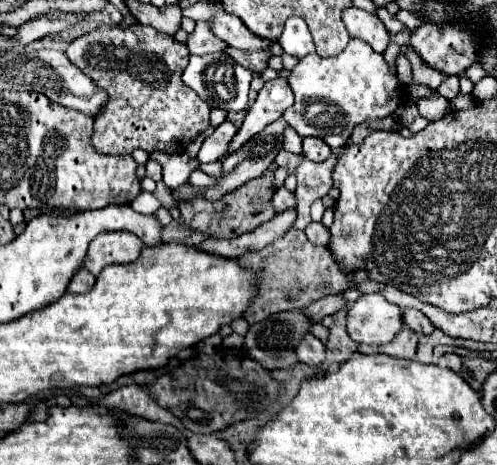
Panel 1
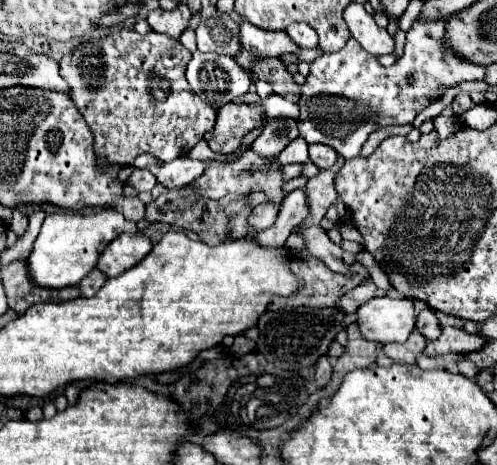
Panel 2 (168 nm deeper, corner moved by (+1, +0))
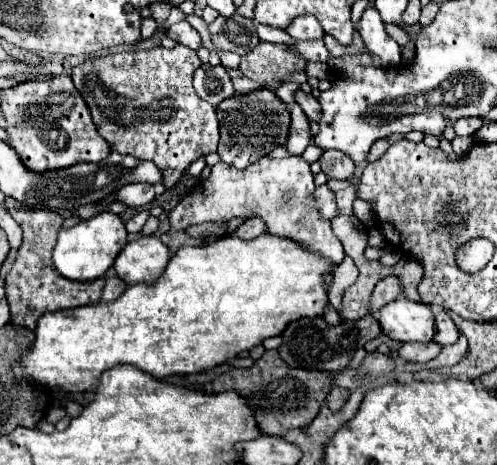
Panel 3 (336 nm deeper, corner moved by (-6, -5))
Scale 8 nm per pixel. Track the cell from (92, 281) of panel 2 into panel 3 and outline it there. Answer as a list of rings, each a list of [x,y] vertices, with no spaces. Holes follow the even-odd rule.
[[[105,276],[105,286],[103,286],[103,296],[101,300],[103,302],[113,302],[115,298],[119,298],[123,292],[125,292],[127,284],[117,278],[117,276]]]

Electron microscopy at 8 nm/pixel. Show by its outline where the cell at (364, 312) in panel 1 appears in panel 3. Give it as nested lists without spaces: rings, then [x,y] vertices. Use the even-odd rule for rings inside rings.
[[[399,296],[377,312],[381,330],[405,344],[405,342],[429,342],[433,340],[433,314],[429,306]]]

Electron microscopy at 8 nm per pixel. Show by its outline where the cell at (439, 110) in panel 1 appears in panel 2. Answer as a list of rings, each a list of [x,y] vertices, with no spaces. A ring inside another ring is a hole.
[[[438,115],[438,117],[434,119],[434,129],[436,129],[440,139],[446,139],[450,137],[454,131],[462,129],[462,123],[460,123],[460,119],[456,119],[456,117],[442,117],[442,115]]]

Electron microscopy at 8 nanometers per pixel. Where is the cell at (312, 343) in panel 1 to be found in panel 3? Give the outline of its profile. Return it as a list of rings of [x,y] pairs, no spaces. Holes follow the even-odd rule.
[[[331,386],[331,392],[327,394],[327,406],[329,406],[333,412],[337,412],[337,410],[343,406],[343,402],[347,400],[347,396],[349,396],[349,390],[347,390],[347,388]]]

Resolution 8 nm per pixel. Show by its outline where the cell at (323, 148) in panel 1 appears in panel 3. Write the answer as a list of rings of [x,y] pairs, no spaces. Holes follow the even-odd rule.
[[[323,152],[323,156],[319,158],[321,170],[335,180],[349,180],[353,176],[353,160],[347,160],[347,156],[343,156],[343,152]]]

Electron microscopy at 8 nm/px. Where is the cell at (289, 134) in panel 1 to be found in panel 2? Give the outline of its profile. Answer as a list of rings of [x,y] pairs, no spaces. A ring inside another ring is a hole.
[[[302,137],[294,139],[294,141],[278,155],[278,161],[280,161],[282,165],[286,165],[286,163],[306,163],[306,161],[308,161],[308,143],[306,143]]]

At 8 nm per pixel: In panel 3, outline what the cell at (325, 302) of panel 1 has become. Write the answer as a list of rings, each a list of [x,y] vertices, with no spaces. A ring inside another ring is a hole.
[[[387,276],[383,278],[373,294],[371,294],[371,314],[375,314],[379,308],[383,308],[385,304],[393,302],[397,296],[401,294],[401,282],[395,278],[395,276]]]

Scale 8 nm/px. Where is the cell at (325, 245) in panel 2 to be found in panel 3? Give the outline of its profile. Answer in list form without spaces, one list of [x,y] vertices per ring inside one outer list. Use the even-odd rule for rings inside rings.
[[[263,156],[245,170],[217,162],[211,168],[211,174],[205,180],[199,180],[193,190],[179,200],[179,204],[169,212],[169,218],[173,228],[185,230],[187,226],[199,222],[259,216],[265,220],[271,234],[299,242],[299,246],[327,258],[333,266],[339,266],[343,262],[343,244],[333,234],[331,222],[323,220],[315,210],[315,202],[311,198],[313,190],[313,174],[301,156],[287,156],[281,160]]]

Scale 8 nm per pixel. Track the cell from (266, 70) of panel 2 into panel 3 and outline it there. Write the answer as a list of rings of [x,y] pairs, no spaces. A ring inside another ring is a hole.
[[[299,90],[299,92],[295,92],[295,102],[303,108],[303,112],[307,114],[309,120],[319,122],[319,118],[321,118],[321,106],[319,106],[319,102],[317,102],[317,98],[313,94],[305,94],[303,90]]]

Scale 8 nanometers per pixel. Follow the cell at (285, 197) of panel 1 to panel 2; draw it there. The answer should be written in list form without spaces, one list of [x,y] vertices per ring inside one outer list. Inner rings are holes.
[[[262,203],[252,209],[252,213],[248,215],[248,223],[252,231],[262,231],[272,227],[276,217],[278,217],[278,207],[272,207],[272,203]]]

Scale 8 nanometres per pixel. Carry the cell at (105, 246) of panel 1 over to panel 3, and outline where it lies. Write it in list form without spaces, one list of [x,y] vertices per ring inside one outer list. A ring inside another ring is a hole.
[[[155,236],[129,242],[117,256],[113,268],[125,284],[153,282],[169,262],[169,248]]]

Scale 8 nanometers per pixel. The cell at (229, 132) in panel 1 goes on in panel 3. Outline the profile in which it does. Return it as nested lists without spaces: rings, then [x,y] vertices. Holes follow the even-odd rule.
[[[257,90],[245,96],[223,100],[223,104],[219,104],[217,108],[217,116],[221,124],[221,142],[217,154],[229,166],[247,168],[249,164],[265,156],[271,148],[285,144],[289,130],[289,110],[271,90]]]

